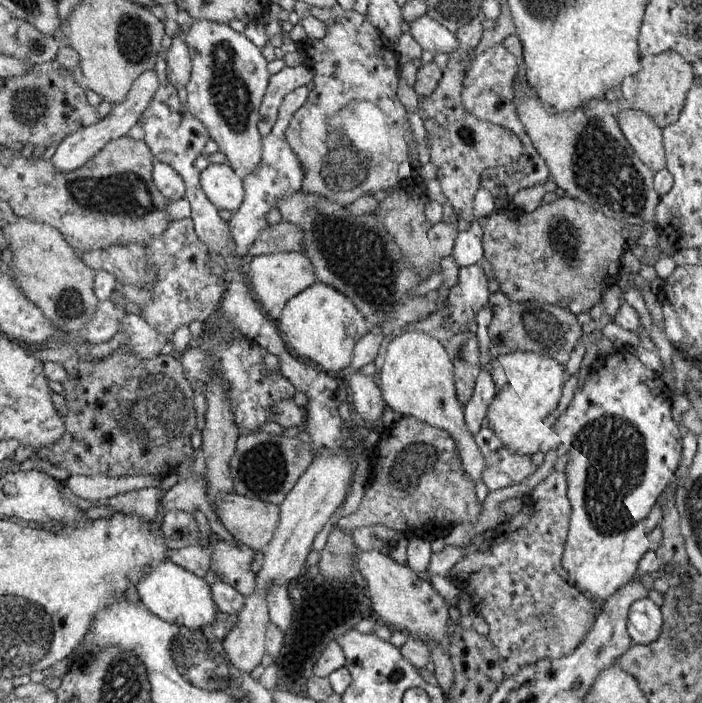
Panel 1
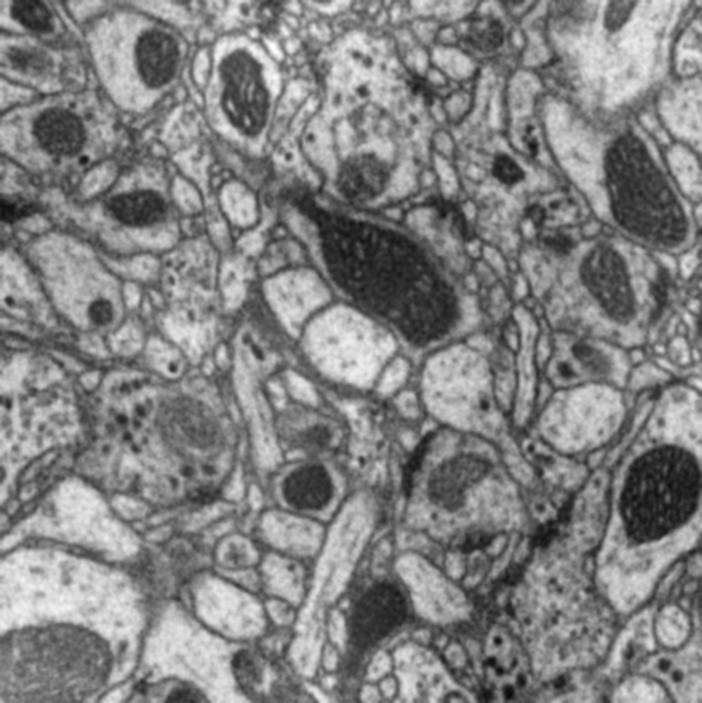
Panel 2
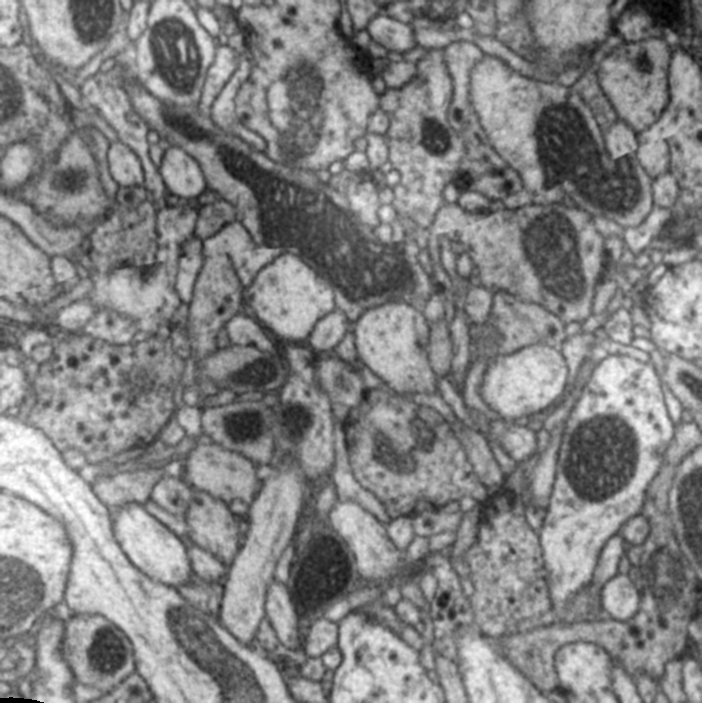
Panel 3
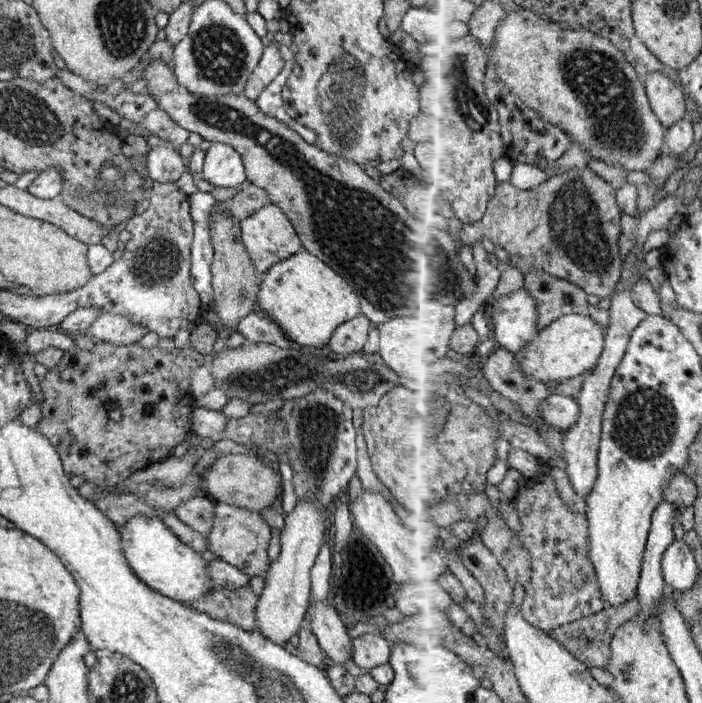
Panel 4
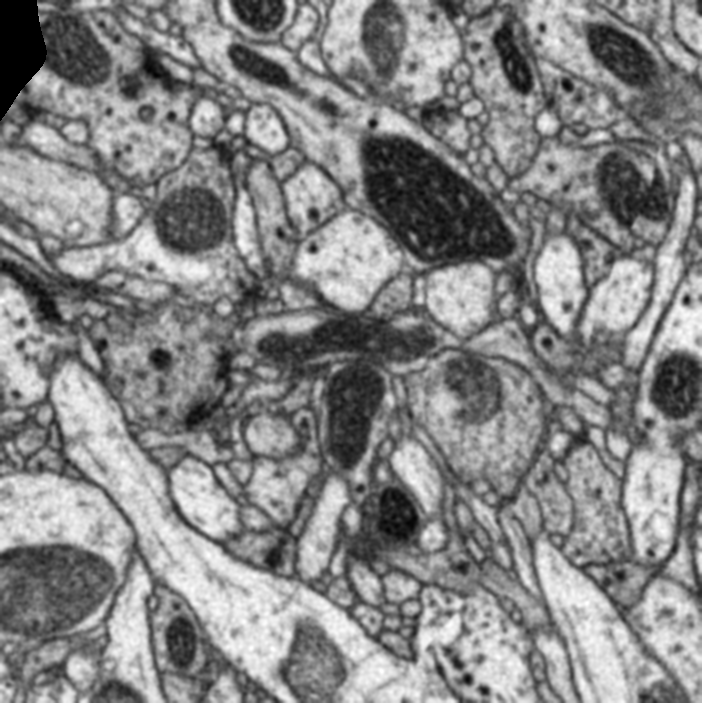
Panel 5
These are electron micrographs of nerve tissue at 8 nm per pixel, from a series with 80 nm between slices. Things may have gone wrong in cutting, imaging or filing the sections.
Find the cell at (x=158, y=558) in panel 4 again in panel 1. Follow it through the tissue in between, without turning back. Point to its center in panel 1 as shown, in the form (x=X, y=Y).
(x=175, y=596)

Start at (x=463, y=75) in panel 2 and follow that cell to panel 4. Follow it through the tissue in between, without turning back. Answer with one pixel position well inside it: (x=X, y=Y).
(x=421, y=24)

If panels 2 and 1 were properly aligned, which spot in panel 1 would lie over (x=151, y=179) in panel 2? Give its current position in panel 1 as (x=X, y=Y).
(x=124, y=161)

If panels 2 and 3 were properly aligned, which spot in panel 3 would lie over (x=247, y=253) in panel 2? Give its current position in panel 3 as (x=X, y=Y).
(x=192, y=220)

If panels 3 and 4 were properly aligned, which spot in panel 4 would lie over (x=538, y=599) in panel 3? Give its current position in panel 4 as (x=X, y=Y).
(x=594, y=580)

